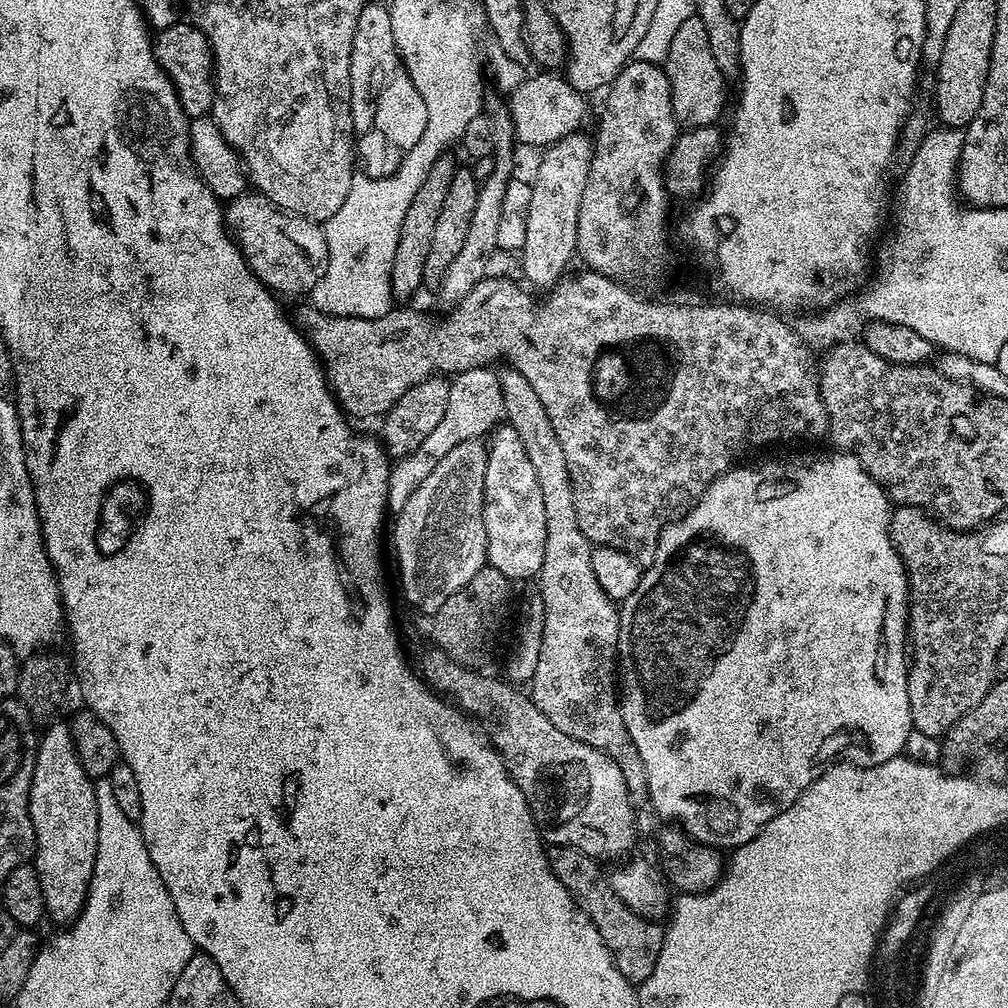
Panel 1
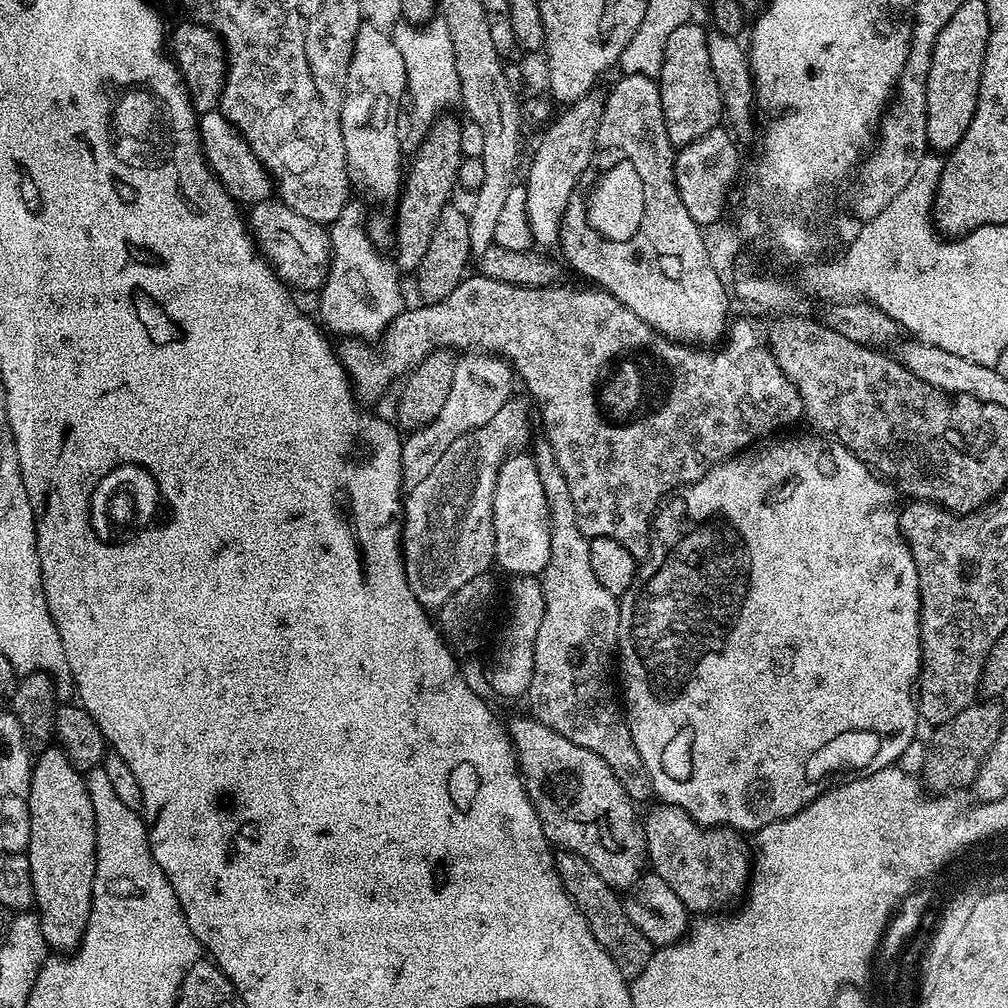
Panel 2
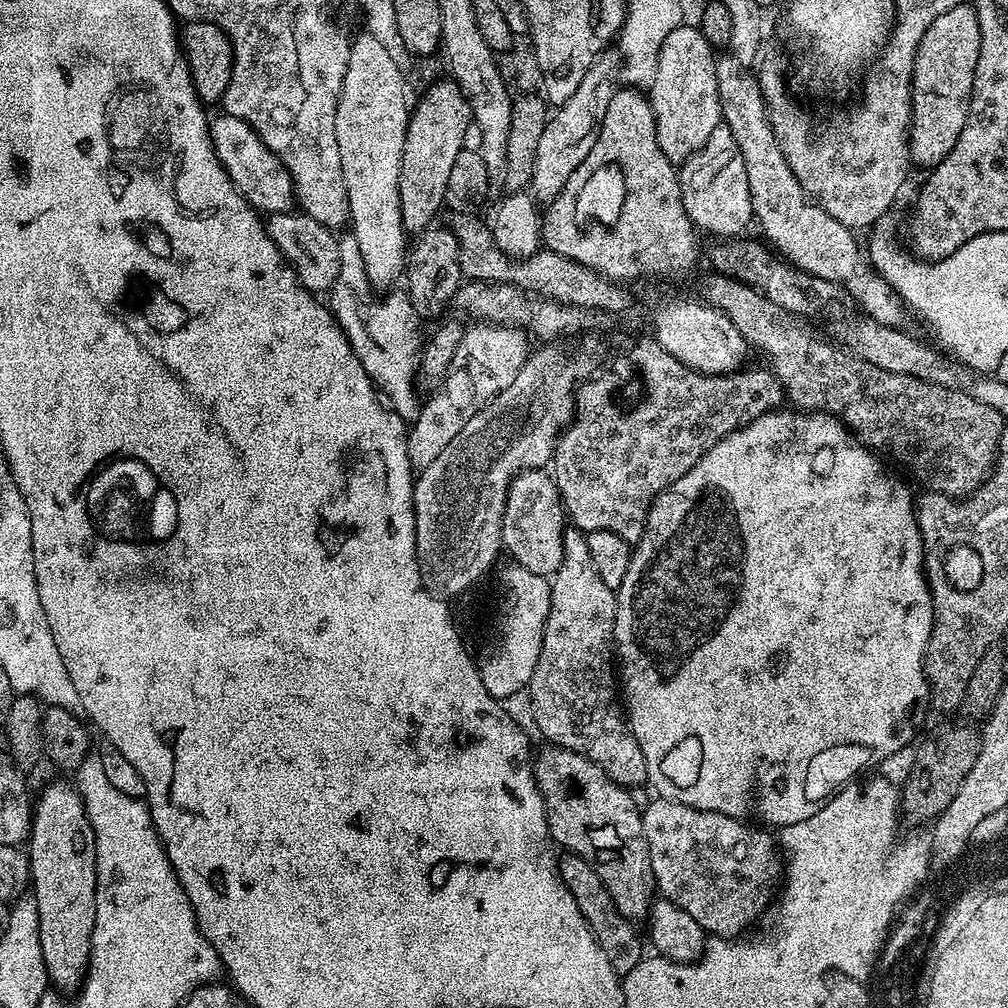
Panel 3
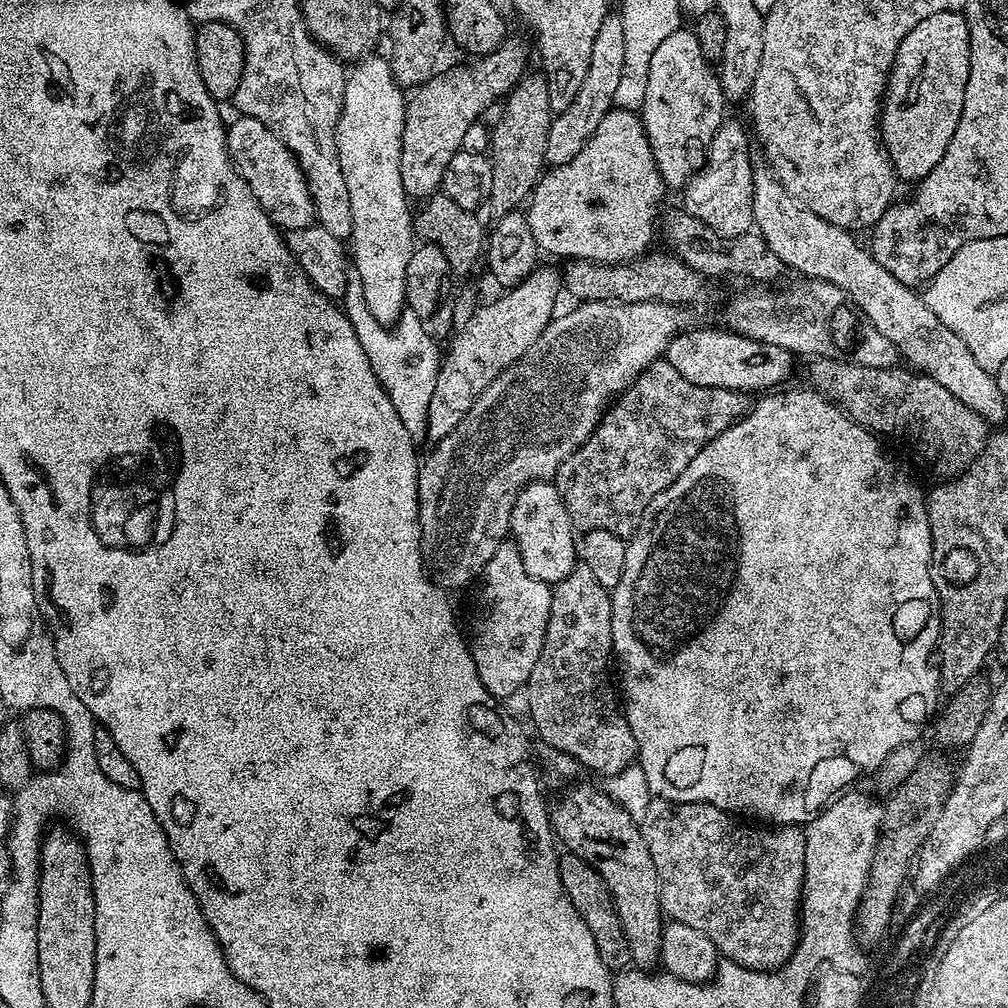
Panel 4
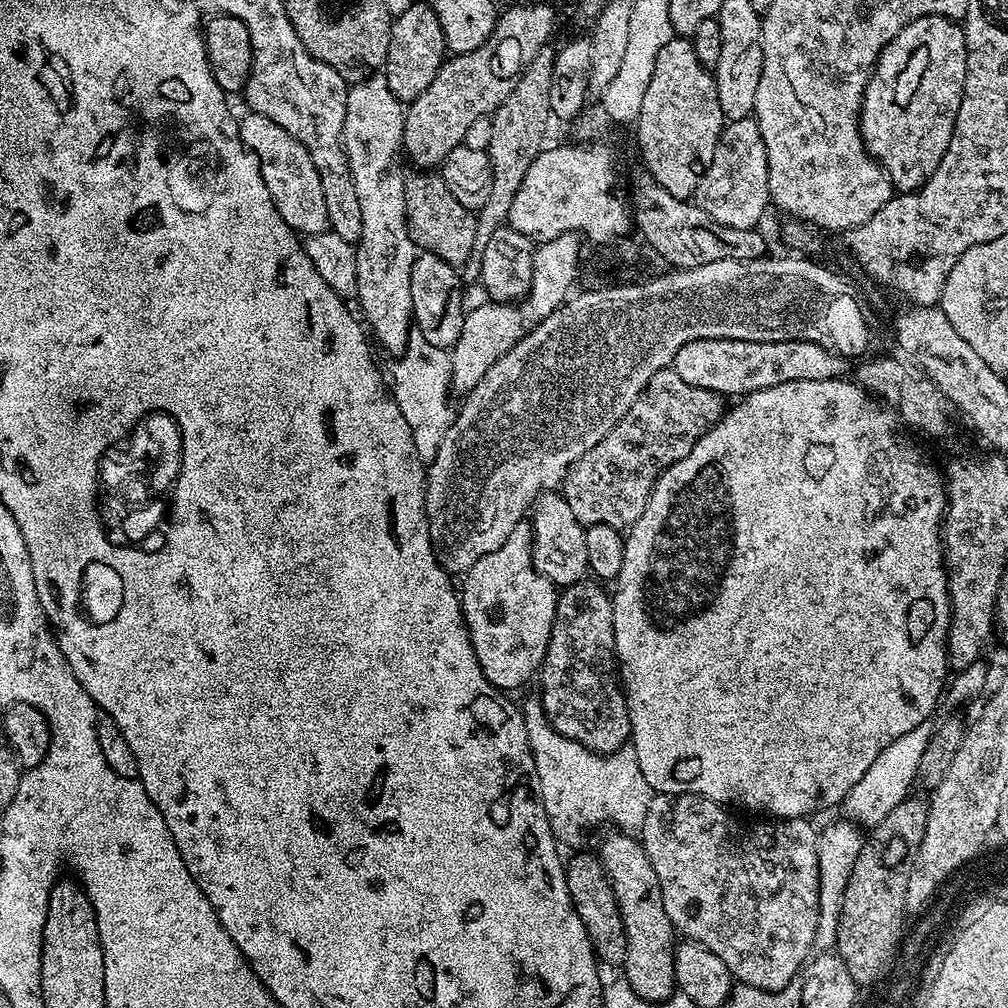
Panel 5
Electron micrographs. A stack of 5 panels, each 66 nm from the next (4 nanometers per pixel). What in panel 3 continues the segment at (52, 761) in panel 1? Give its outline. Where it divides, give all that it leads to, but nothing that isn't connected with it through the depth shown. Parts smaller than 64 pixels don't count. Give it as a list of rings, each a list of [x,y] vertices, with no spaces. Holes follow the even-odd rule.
[[[71,783],[45,786],[44,793],[36,804],[36,813],[31,813],[30,816],[27,844],[30,892],[35,896],[38,906],[38,942],[42,942],[42,958],[44,965],[48,967],[48,979],[57,989],[79,989],[84,983],[88,959],[92,953],[96,917],[96,843],[84,809],[84,799]]]

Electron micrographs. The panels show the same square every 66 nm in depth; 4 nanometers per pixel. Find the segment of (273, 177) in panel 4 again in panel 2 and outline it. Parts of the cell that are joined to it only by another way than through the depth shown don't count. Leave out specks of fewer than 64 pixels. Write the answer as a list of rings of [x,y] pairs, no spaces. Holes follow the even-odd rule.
[[[213,110],[199,121],[200,144],[204,147],[204,159],[212,172],[222,182],[234,201],[242,206],[253,206],[271,199],[274,181],[267,168],[252,152],[252,147],[235,126],[224,116],[223,112]]]

